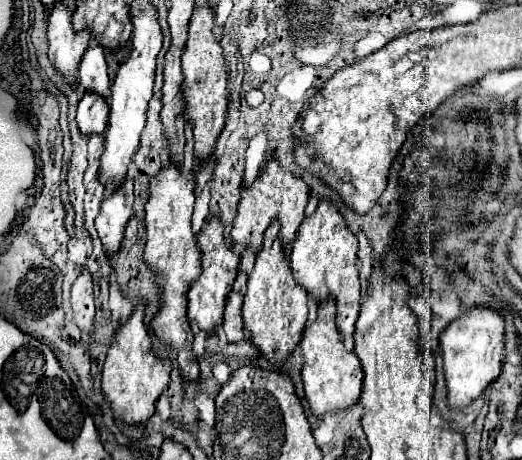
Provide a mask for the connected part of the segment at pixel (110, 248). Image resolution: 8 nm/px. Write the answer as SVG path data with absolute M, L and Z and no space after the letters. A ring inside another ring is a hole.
M125 180L123 186L111 192L101 204L101 212L95 218L95 228L101 238L103 250L113 258L121 250L125 228L133 216L133 186L131 180Z

